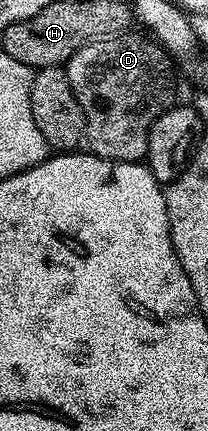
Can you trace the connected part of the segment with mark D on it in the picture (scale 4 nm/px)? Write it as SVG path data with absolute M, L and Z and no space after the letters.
M125 32L122 34L112 34L109 38L99 38L90 44L86 44L82 48L78 48L78 52L74 52L68 58L66 69L68 71L68 79L70 80L70 88L74 92L74 96L78 100L78 104L84 113L84 136L86 146L93 154L97 154L100 158L105 158L111 162L144 162L148 157L148 137L150 136L150 128L154 124L154 120L163 112L173 105L174 98L168 93L172 90L172 64L173 59L170 57L156 38L149 36L147 33L132 34L133 32Z

